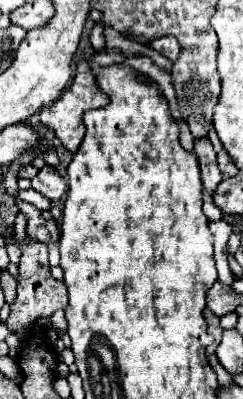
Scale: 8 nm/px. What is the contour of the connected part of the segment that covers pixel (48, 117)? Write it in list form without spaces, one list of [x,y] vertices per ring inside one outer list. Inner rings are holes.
[[[81,60],[81,62],[77,62],[77,70],[75,70],[75,78],[73,78],[71,86],[61,94],[59,100],[55,100],[55,104],[41,110],[41,122],[45,126],[49,126],[57,134],[57,138],[61,138],[61,142],[67,150],[75,152],[85,136],[83,114],[87,110],[93,110],[93,108],[103,108],[105,104],[109,104],[109,96],[101,88],[97,88],[97,80],[89,68],[89,62]]]

